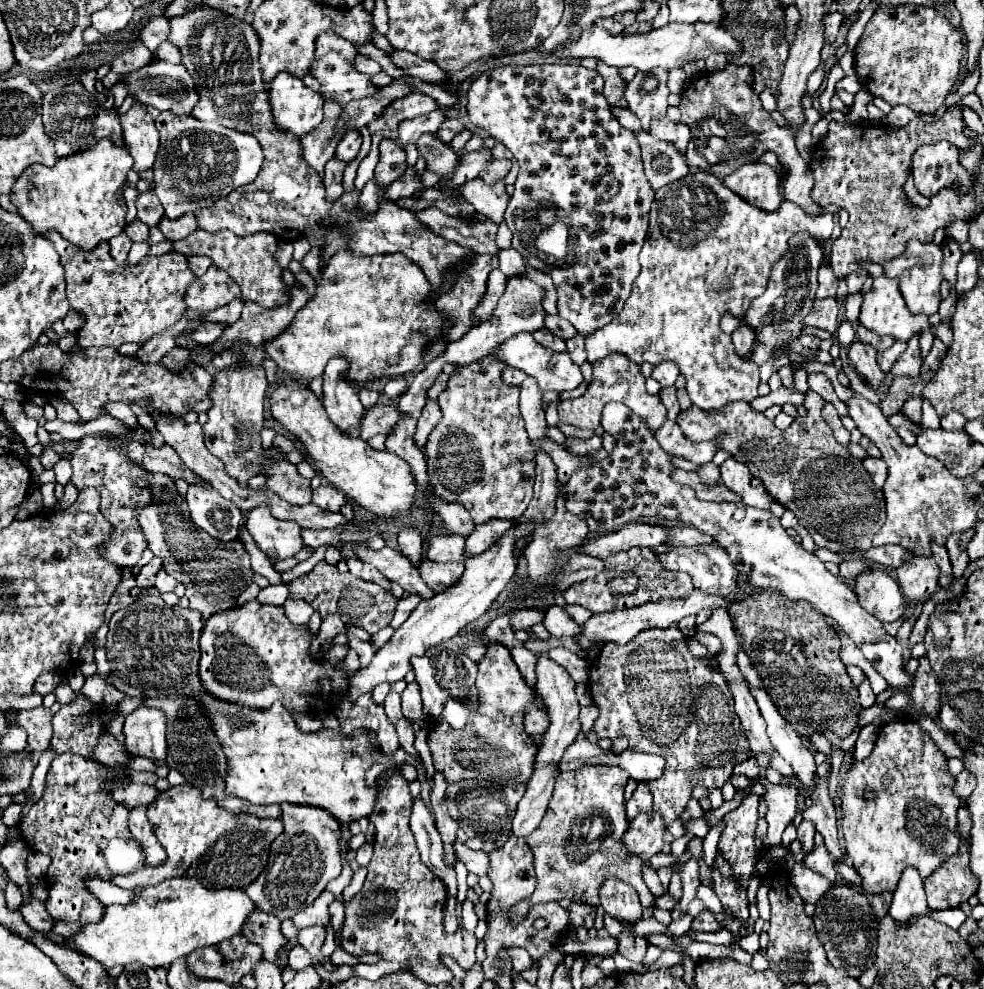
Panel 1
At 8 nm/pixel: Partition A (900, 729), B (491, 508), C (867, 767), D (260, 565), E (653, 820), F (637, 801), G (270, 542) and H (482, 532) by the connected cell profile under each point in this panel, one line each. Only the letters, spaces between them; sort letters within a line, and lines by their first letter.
A C
B
D
E
F
G
H

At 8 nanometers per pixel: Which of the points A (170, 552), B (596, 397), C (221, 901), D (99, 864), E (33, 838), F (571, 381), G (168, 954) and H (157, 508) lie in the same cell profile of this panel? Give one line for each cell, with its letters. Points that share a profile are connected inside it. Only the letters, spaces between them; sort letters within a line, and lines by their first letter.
A H
B
C G
D E
F

